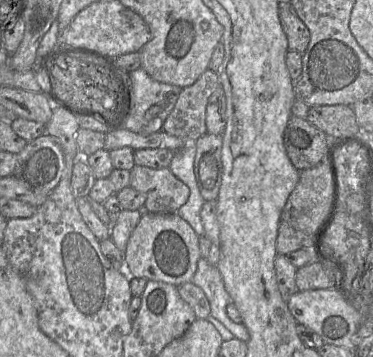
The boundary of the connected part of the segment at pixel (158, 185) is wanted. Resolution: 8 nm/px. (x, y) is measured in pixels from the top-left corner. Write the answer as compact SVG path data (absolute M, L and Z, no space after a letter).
M135 166L130 170L130 187L144 193L144 212L172 214L189 198L189 188L169 168Z

